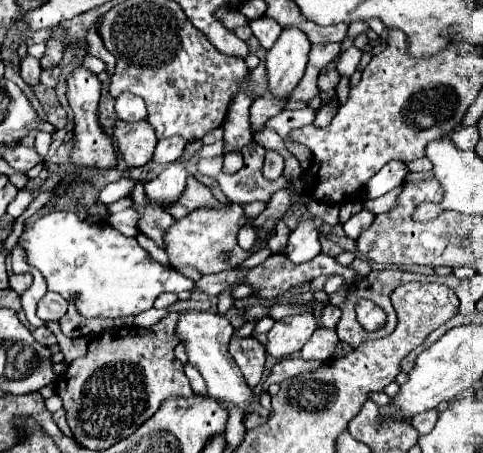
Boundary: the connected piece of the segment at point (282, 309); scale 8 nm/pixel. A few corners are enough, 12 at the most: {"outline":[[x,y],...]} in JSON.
{"outline":[[311,302],[305,306],[279,306],[269,308],[269,316],[273,320],[287,318],[295,312],[303,312],[313,308]]}

